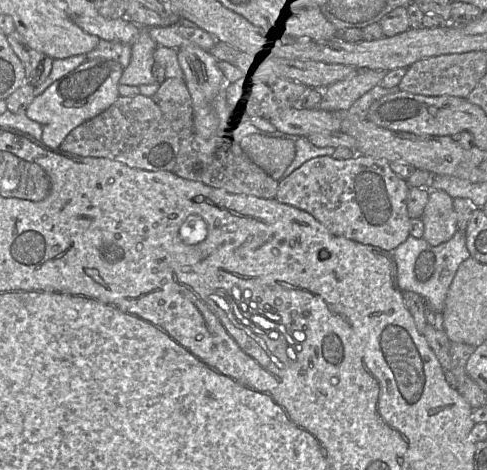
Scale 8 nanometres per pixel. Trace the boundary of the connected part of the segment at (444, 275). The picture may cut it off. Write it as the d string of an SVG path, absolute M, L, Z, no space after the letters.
M457 231L448 241L431 247L424 238L409 236L392 251L396 263L396 281L401 292L411 291L420 295L425 306L443 312L445 299L460 264L471 257L466 246L465 231Z

